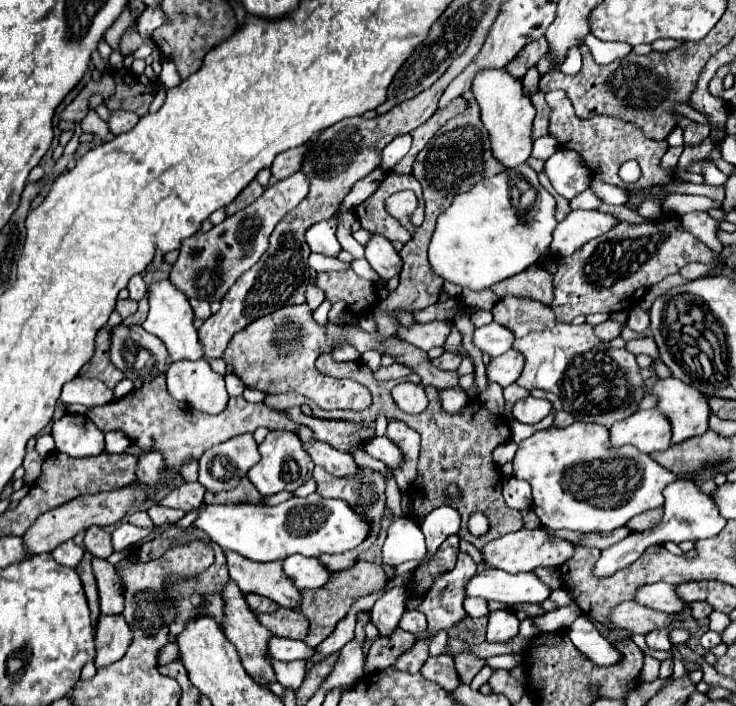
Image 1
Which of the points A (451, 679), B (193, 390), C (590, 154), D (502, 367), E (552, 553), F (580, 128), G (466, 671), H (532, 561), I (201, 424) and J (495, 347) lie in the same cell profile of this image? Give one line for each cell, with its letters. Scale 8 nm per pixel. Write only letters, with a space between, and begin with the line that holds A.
A
B
C F
D
E H
G
I
J

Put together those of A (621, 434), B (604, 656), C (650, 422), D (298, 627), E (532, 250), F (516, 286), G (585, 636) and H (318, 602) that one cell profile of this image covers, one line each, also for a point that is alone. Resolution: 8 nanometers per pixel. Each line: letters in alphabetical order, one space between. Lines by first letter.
A C
B G
D
E
F
H

